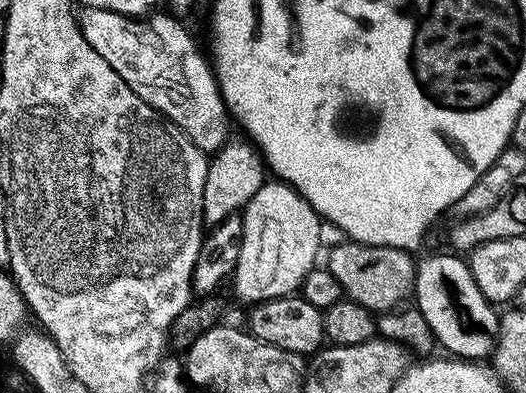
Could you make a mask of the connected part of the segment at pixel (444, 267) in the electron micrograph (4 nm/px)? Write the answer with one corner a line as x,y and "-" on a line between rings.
454,253
446,255
428,255
417,260
414,274
414,303
418,311
424,315
432,329
435,340
449,350
449,354
468,361
480,361
482,357
489,358
497,346
499,333
499,312
497,308
480,292
480,287
472,276
470,264

